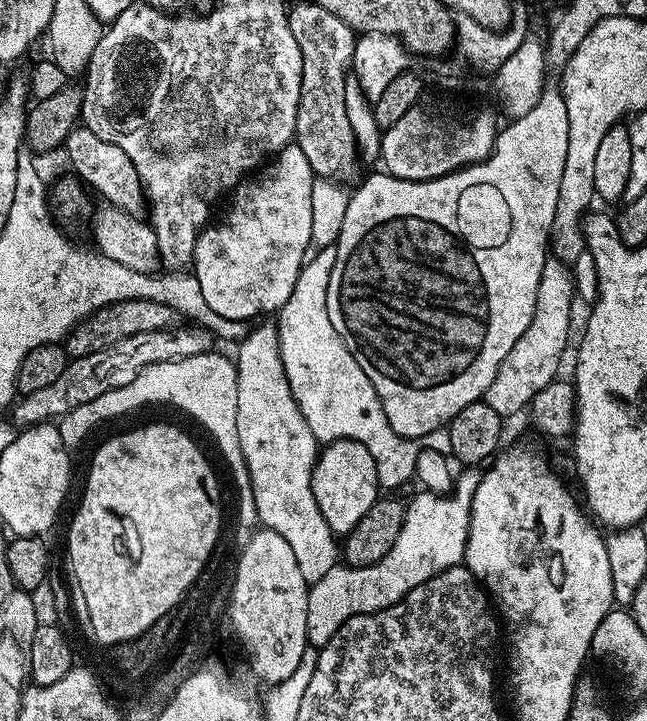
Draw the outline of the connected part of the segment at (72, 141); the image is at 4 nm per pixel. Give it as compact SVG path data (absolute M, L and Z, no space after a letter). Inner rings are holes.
M77 126L64 139L62 152L68 155L68 164L73 168L71 171L93 193L100 192L101 201L123 208L128 213L140 214L145 211L144 186L138 178L138 170L134 170L134 162L130 162L130 158L126 158L126 153L118 150L118 146L102 142L98 134L94 134L86 127Z

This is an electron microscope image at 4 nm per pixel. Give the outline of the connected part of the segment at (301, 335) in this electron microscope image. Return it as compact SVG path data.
M313 179L310 210L314 210L314 215L310 217L310 244L306 246L303 255L304 267L300 269L300 277L294 286L294 294L290 294L290 298L278 313L276 333L280 343L284 377L287 378L290 390L298 402L298 410L302 418L306 418L306 426L310 428L310 434L314 434L318 442L350 439L364 443L377 464L379 487L385 491L386 489L394 490L415 477L417 454L421 450L421 445L417 441L406 440L394 434L394 430L388 425L388 419L382 410L382 402L370 378L362 374L362 366L354 362L354 354L346 350L346 342L338 338L338 330L334 330L330 322L330 314L326 314L326 286L330 286L330 270L334 270L334 258L336 257L336 249L333 245L342 230L342 218L346 214L350 195L349 189L344 189L340 184L343 183L336 180Z

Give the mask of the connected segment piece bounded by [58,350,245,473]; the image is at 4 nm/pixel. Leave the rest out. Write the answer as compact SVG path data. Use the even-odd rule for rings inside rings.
M219 351L203 352L190 358L182 358L174 362L158 362L146 366L130 382L130 386L122 386L118 390L110 390L102 394L102 398L94 398L94 402L86 402L70 413L66 413L59 421L58 427L62 434L62 442L70 450L88 436L91 428L99 426L103 420L112 420L115 416L124 416L135 408L144 408L147 404L173 404L181 408L188 416L193 416L210 435L216 439L224 460L234 471L245 471L244 455L238 442L238 378L236 366L231 359L219 356Z

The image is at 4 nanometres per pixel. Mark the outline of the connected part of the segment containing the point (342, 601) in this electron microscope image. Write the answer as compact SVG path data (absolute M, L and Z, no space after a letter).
M456 528L456 536L402 536L394 546L374 566L350 568L337 566L330 569L316 584L308 590L306 606L306 634L308 643L313 649L319 650L348 621L351 616L361 616L389 608L398 602L414 586L422 586L430 578L434 578L442 570L453 568L461 563L466 550L468 531Z

